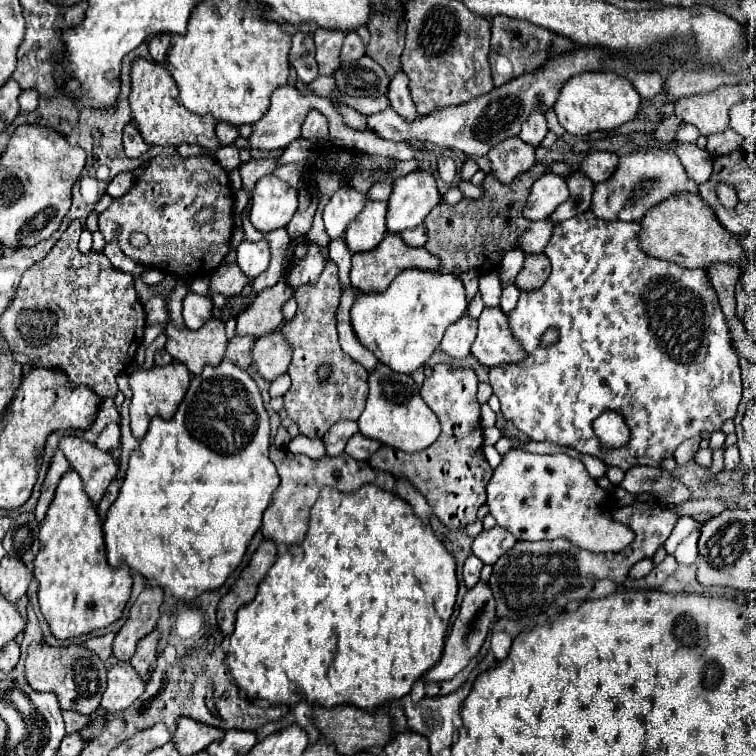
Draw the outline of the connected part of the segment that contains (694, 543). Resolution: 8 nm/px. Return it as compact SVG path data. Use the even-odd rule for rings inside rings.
M698 520L698 526L692 530L692 534L688 538L684 538L680 542L680 546L676 548L674 556L680 564L692 564L698 560L698 538L700 538L702 524L704 524L704 520Z

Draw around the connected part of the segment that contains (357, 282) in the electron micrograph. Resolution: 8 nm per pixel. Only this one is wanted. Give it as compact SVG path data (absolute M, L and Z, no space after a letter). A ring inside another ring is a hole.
M386 234L382 244L378 244L372 252L364 252L364 254L352 254L352 272L350 272L350 280L352 286L360 288L362 292L384 292L388 288L388 284L402 272L408 268L416 268L416 270L436 270L438 268L438 260L426 252L426 248L412 248L408 244L404 244L400 240L398 234Z

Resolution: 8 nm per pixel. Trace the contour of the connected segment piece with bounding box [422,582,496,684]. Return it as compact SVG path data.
M478 582L474 588L470 588L460 604L460 612L456 616L456 622L452 624L452 630L446 638L446 644L444 644L444 654L442 658L438 660L436 666L432 666L424 676L422 676L422 682L424 684L436 684L440 680L452 680L468 662L470 658L474 658L478 654L478 650L482 648L486 636L488 636L488 630L490 630L490 624L492 620L496 618L496 612L494 612L494 596L492 596L492 590L488 588L486 582Z

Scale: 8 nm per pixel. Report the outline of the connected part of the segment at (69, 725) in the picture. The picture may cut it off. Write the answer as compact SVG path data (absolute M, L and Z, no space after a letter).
M64 710L62 716L64 716L64 722L66 722L66 734L74 734L74 732L82 730L88 722L88 716L84 716L80 712L72 712L72 710Z

